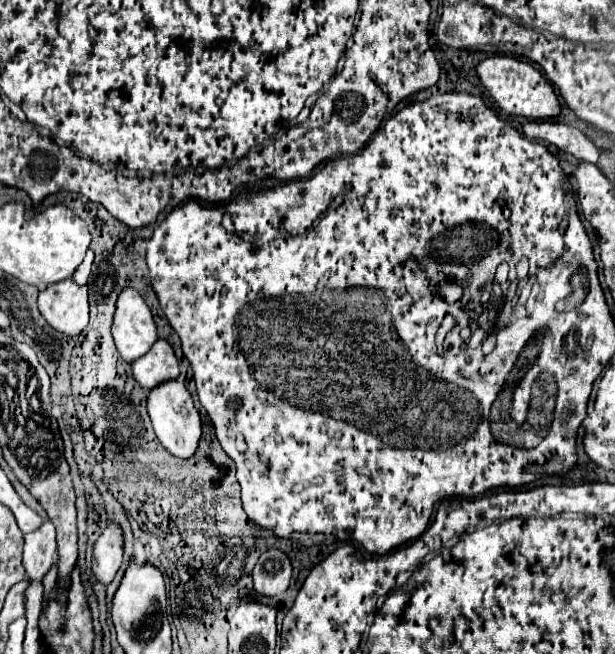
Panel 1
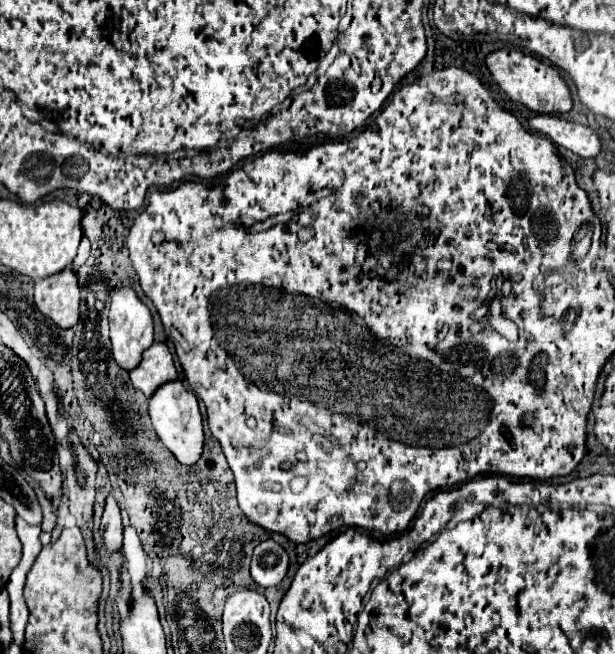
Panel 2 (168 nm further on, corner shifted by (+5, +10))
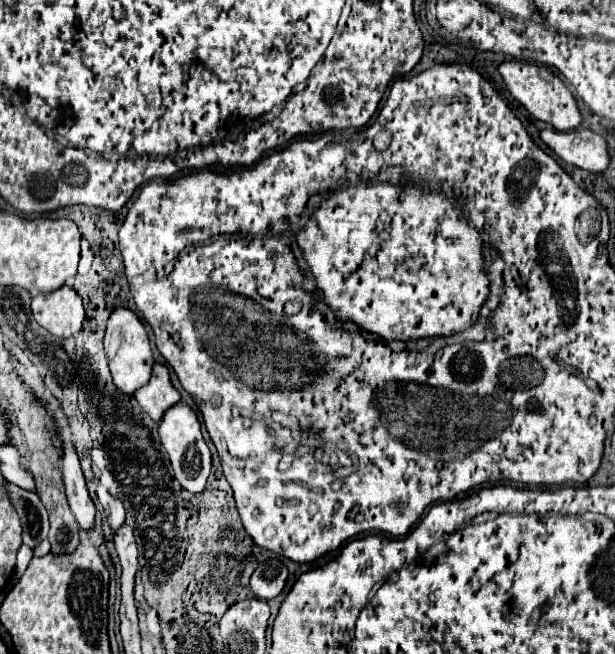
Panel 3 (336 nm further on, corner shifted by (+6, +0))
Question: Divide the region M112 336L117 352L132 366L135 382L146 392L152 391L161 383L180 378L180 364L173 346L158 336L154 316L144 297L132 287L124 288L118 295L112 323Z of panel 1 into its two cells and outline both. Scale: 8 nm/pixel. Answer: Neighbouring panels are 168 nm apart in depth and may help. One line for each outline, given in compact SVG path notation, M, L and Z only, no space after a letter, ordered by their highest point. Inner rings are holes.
M132 287L124 288L118 295L112 336L118 354L131 365L149 352L160 338L152 311L145 304L144 297Z
M161 338L131 366L135 382L146 392L152 391L161 383L180 378L180 364L173 346Z

